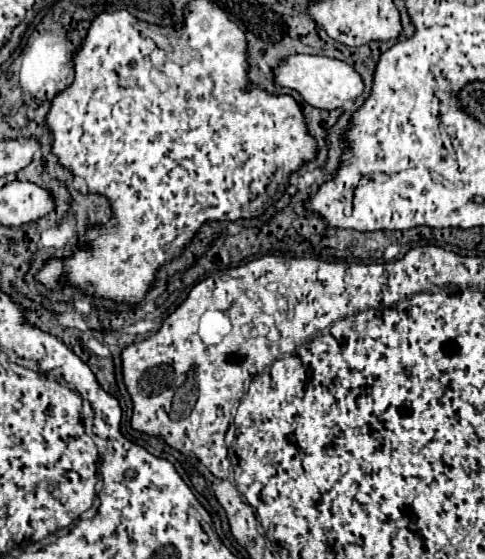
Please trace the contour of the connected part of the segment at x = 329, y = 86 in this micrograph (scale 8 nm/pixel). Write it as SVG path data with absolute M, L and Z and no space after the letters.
M294 55L288 57L276 71L276 83L280 87L296 89L300 97L318 109L340 109L348 101L356 101L358 95L364 91L362 77L354 71L352 65L346 65L344 61L320 57L320 55Z

